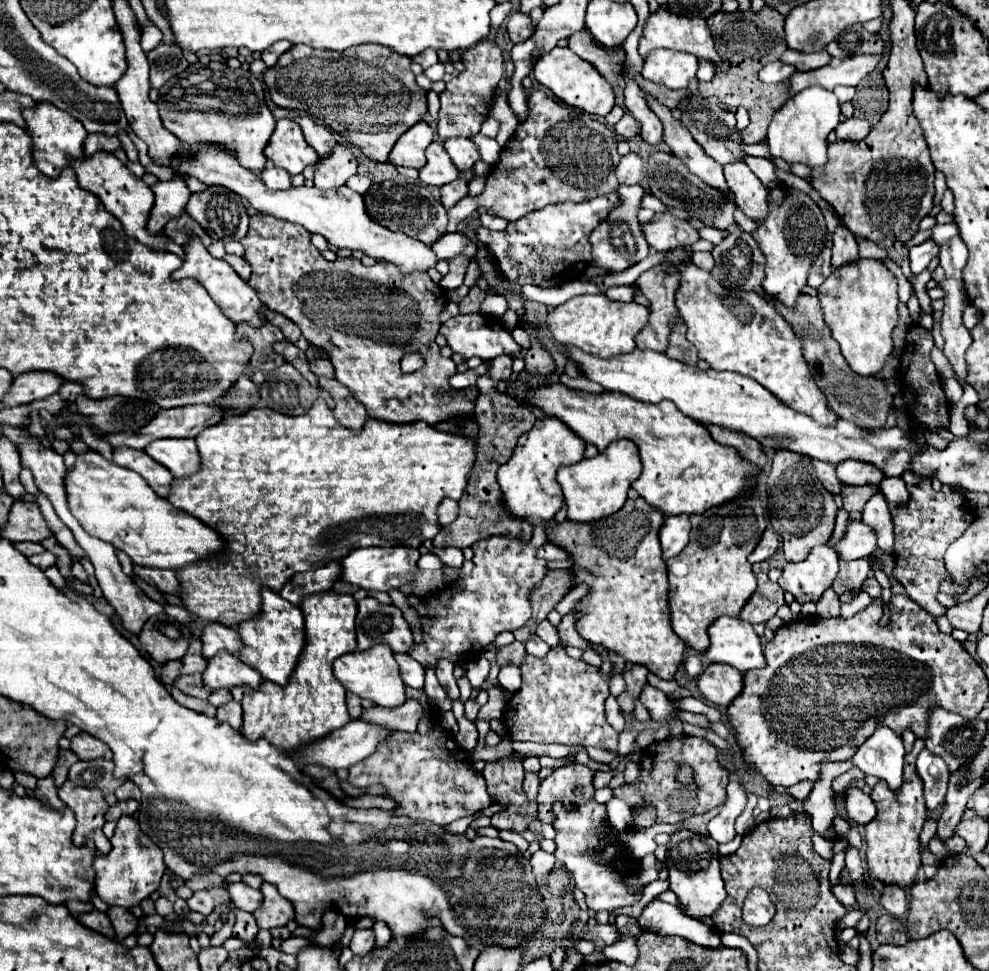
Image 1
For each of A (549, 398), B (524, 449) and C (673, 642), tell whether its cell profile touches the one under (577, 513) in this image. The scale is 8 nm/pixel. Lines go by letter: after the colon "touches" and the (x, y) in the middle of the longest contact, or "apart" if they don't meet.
A: touches (638, 454)
B: touches (557, 480)
C: touches (600, 517)

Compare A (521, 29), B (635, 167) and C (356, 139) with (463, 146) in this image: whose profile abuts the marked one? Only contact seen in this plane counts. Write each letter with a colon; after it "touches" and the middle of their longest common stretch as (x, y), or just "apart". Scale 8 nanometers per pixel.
A: apart
B: apart
C: apart

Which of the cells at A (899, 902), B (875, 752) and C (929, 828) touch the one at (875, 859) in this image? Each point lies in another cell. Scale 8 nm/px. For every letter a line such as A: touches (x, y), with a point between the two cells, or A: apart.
A: touches (897, 885)
B: touches (903, 777)
C: touches (920, 832)

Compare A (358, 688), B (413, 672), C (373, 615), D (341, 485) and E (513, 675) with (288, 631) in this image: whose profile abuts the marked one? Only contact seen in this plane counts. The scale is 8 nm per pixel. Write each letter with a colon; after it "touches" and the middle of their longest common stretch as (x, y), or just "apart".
A: apart
B: apart
C: apart
D: touches (260, 603)
E: apart

